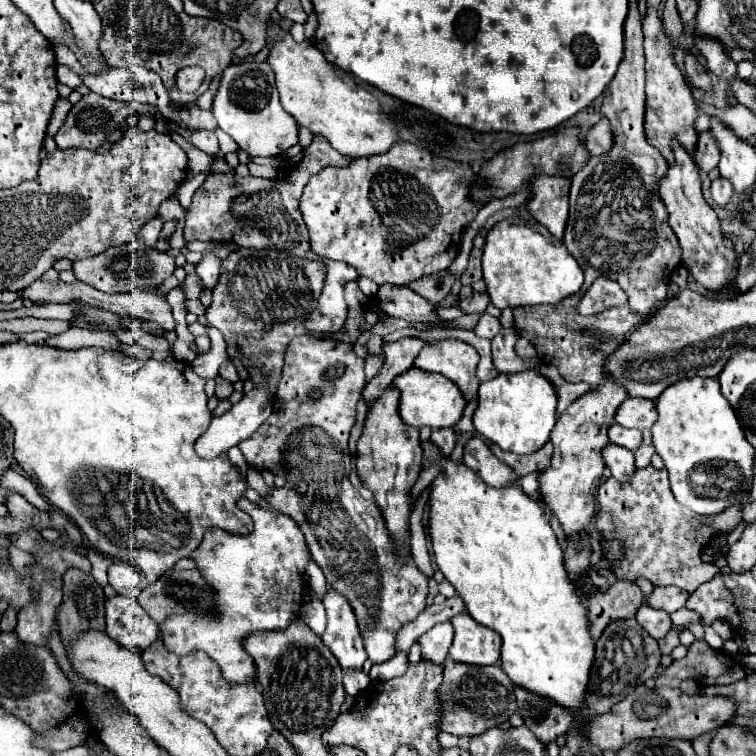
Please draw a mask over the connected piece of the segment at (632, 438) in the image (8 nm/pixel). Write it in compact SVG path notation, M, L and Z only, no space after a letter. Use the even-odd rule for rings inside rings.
M613 424L609 428L609 440L617 446L625 446L629 450L637 450L637 446L641 444L643 436L641 430L631 430L631 428L623 428L619 424Z

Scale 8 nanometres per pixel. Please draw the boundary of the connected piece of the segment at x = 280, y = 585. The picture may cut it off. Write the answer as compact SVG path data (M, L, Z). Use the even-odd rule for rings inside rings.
M245 497L237 505L253 520L251 534L239 536L221 528L209 528L199 544L199 552L191 552L189 556L197 572L209 582L215 608L211 612L189 610L185 614L171 614L169 620L159 624L159 632L167 650L179 656L205 652L217 662L221 676L229 684L247 684L257 680L257 666L253 656L245 652L243 640L255 632L285 630L289 622L299 618L307 590L305 568L309 548L299 524L291 516L266 511ZM261 516L267 520L261 522Z

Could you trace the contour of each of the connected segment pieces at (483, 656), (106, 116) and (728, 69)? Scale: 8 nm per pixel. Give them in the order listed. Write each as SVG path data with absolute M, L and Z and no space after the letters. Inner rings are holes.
M467 612L451 618L455 628L453 646L449 648L449 656L455 662L491 666L499 660L501 652L501 636L479 622L475 622Z
M89 92L85 94L77 104L73 104L73 108L69 110L67 114L67 120L63 122L63 126L59 128L59 132L55 134L55 142L57 142L57 148L65 150L65 148L87 148L87 150L95 150L97 146L101 146L107 138L109 132L117 130L119 124L125 122L127 114L131 113L150 114L157 115L159 113L158 108L154 104L143 104L139 102L117 102L117 100L111 100L111 98L105 98L101 94L95 94L95 92Z
M695 38L695 46L705 54L707 66L715 76L719 76L719 78L735 78L737 64L723 52L721 44L717 44L715 40Z

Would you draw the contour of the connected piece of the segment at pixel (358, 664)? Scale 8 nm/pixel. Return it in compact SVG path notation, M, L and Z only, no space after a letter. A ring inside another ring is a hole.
M329 588L323 606L327 614L327 628L321 636L323 644L335 654L345 672L361 670L363 662L367 660L367 654L363 648L363 638L359 634L355 614L347 598Z

